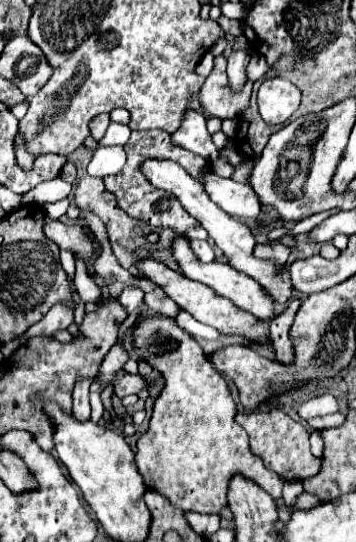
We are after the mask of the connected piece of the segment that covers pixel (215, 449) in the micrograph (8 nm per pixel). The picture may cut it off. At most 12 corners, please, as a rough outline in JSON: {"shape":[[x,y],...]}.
{"shape":[[141,318],[165,378],[135,462],[181,510],[219,514],[241,474],[275,500],[237,404],[173,318]]}

